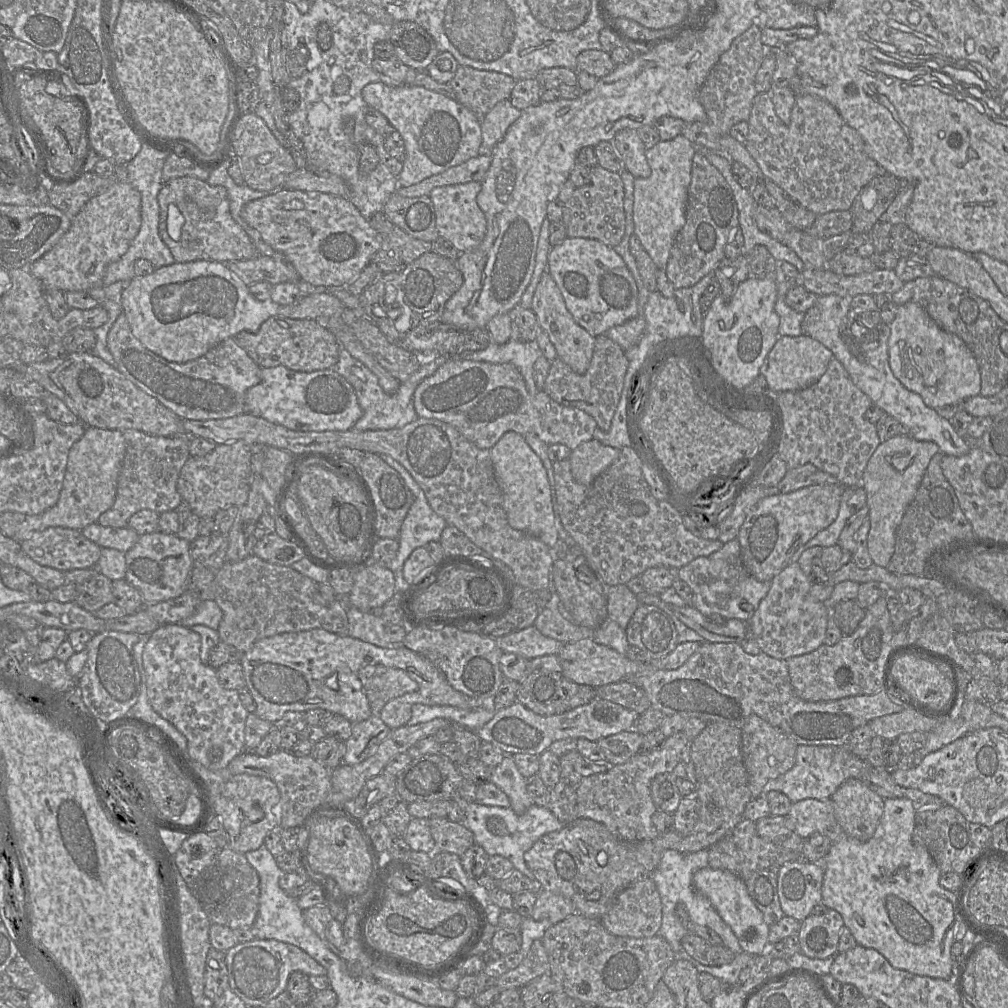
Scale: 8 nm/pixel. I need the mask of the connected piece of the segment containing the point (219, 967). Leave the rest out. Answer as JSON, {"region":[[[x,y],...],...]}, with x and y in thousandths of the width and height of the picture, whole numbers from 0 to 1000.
{"region":[[[209,939],[204,950],[202,987],[213,993],[227,980],[224,944]]]}

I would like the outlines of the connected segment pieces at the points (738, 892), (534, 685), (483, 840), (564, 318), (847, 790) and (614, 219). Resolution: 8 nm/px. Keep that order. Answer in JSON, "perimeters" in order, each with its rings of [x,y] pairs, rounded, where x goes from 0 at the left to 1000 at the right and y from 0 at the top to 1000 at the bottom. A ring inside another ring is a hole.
{"perimeters":[[[[701,859],[689,865],[687,874],[688,882],[704,894],[716,913],[726,922],[737,944],[754,947],[761,943],[763,919],[746,894],[738,873],[723,864]]],[[[528,666],[515,677],[512,695],[537,710],[548,710],[583,698],[591,684],[563,674],[558,668]]],[[[472,795],[458,799],[461,808],[458,816],[468,824],[471,837],[477,839],[485,849],[496,848],[505,852],[512,863],[529,874],[533,886],[538,883],[536,876],[523,859],[520,847],[539,828],[557,823],[561,818],[543,801],[534,799],[526,800],[517,809],[512,808],[507,801],[482,800]]],[[[543,268],[539,270],[533,282],[528,296],[527,307],[531,311],[538,328],[544,332],[550,342],[553,354],[570,370],[579,371],[583,367],[588,353],[590,334],[586,333],[570,318],[562,305],[554,284]]],[[[851,773],[838,775],[823,792],[832,824],[853,835],[863,833],[873,817],[877,794]]],[[[590,164],[584,168],[584,175],[584,181],[570,187],[560,201],[557,220],[563,235],[590,237],[608,246],[617,239],[621,224],[616,174]]]]}

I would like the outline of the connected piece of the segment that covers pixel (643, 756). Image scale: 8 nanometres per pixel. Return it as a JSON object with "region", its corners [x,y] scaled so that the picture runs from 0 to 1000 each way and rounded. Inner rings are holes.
{"region":[[[674,725],[647,745],[634,746],[621,757],[606,759],[599,767],[579,772],[571,781],[574,811],[595,815],[624,835],[653,830],[655,827],[647,815],[647,810],[652,805],[646,790],[647,774],[654,768],[666,767],[677,755],[678,744],[685,736],[680,727]]]}

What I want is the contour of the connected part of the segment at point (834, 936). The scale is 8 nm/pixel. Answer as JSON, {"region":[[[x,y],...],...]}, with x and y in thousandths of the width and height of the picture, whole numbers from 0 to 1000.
{"region":[[[826,902],[816,908],[803,908],[795,915],[791,927],[795,945],[809,951],[828,949],[836,919],[834,907]]]}

